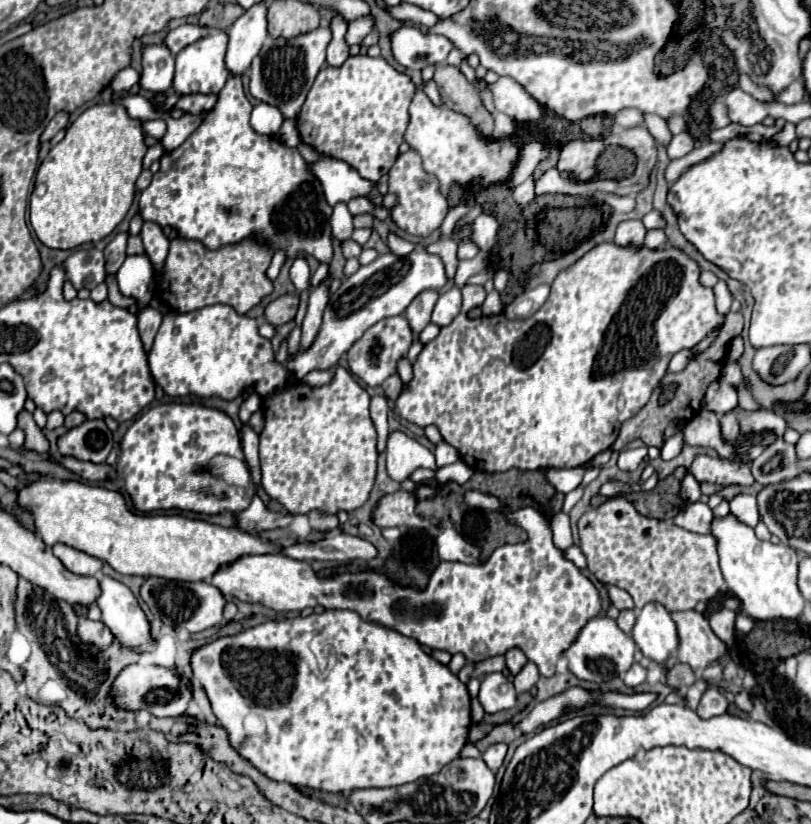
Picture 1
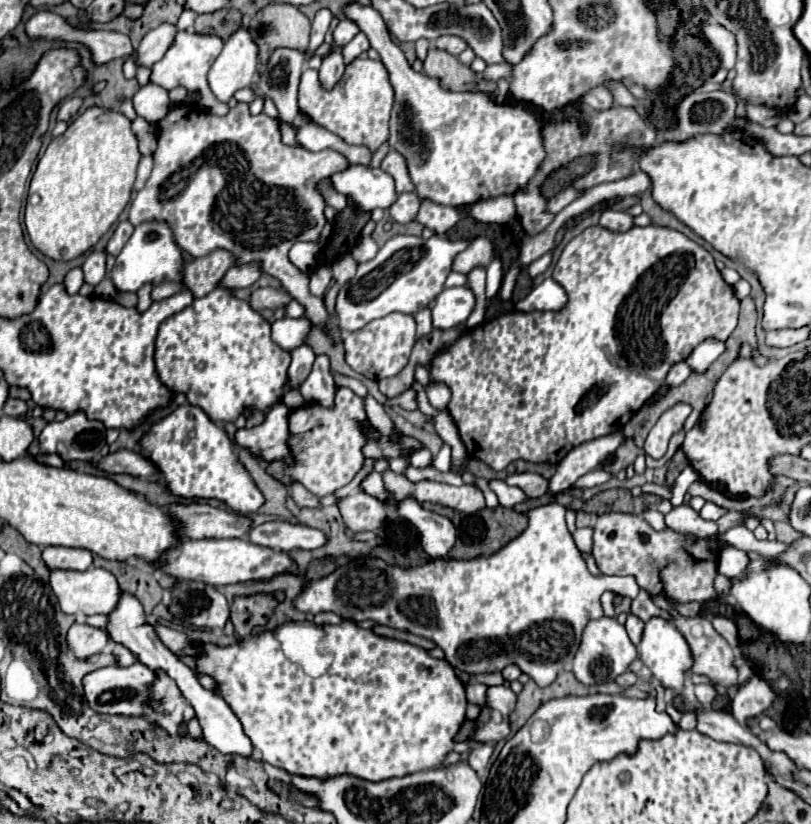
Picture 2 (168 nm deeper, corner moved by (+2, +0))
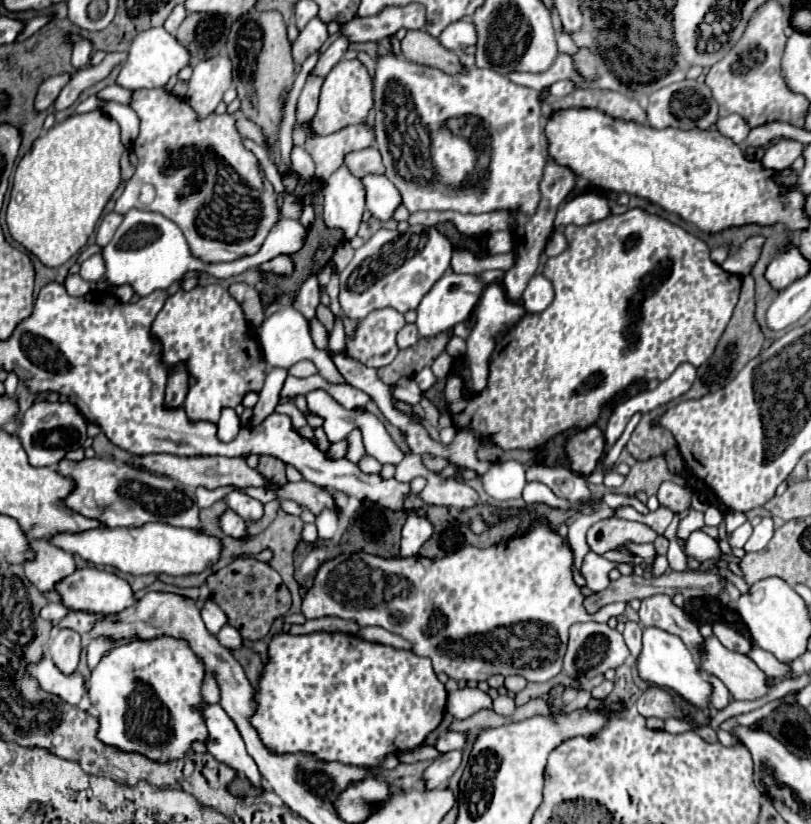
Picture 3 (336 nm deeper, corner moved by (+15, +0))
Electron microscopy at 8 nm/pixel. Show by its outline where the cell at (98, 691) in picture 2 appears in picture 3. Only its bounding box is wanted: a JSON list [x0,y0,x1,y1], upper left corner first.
[25,658,87,704]

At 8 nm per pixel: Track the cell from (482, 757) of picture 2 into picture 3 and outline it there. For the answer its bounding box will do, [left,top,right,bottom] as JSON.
[421,750,461,790]

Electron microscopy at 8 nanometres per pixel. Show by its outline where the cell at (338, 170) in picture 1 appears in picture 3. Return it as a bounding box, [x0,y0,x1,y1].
[363,176,401,220]

